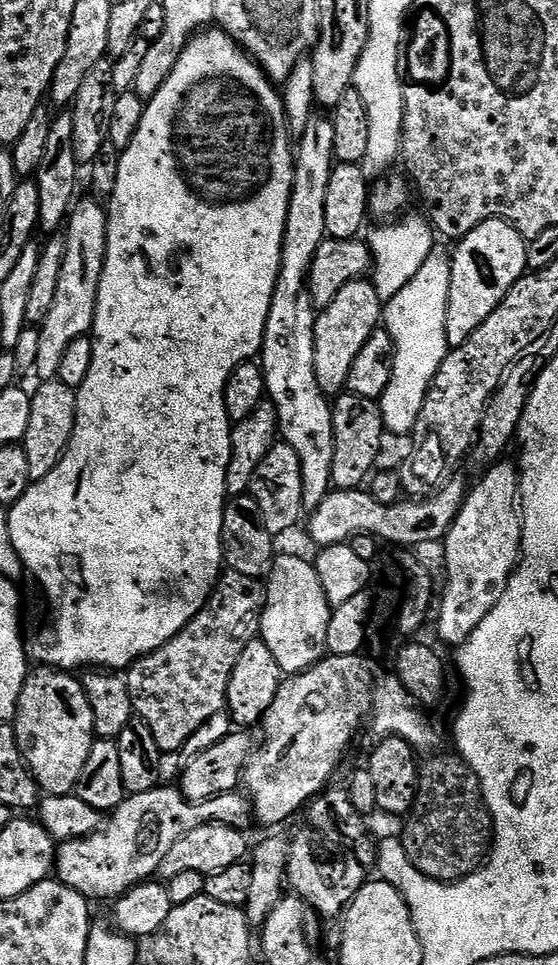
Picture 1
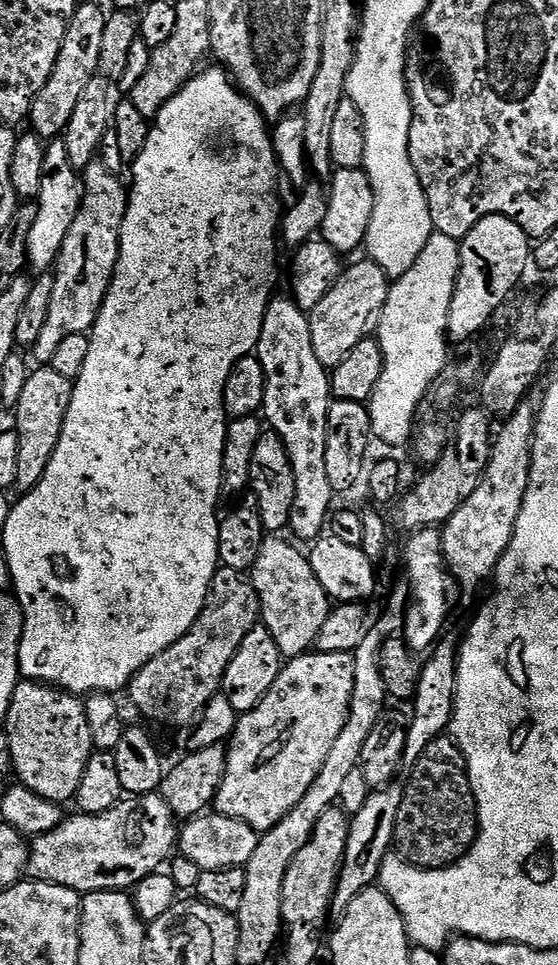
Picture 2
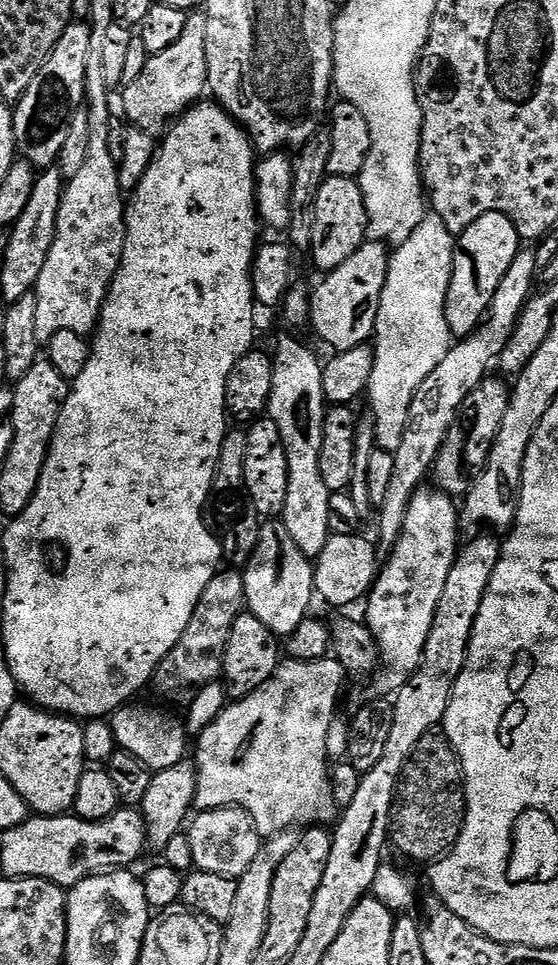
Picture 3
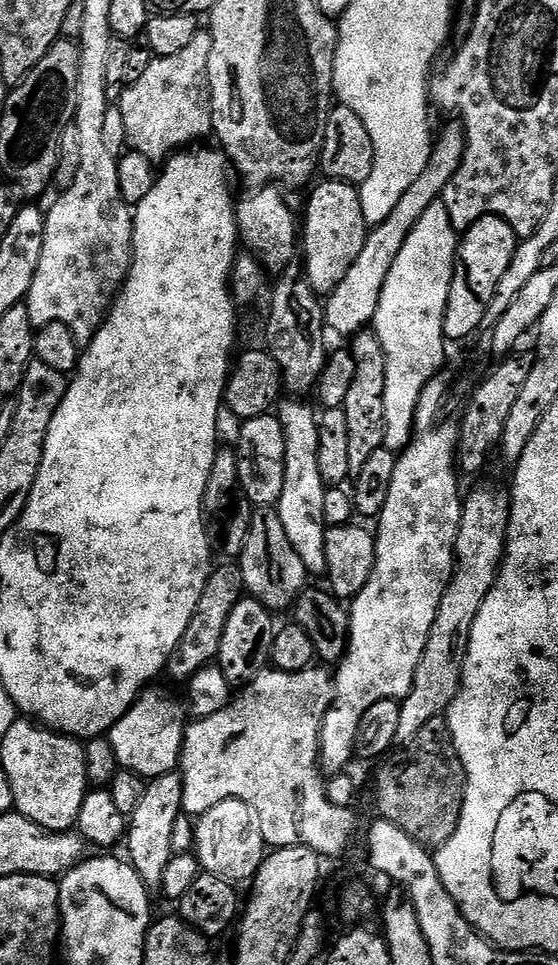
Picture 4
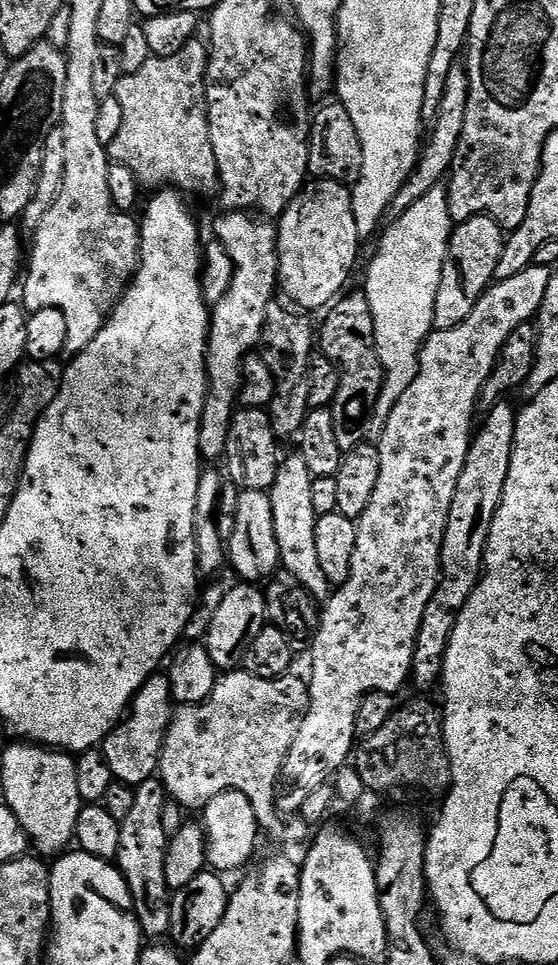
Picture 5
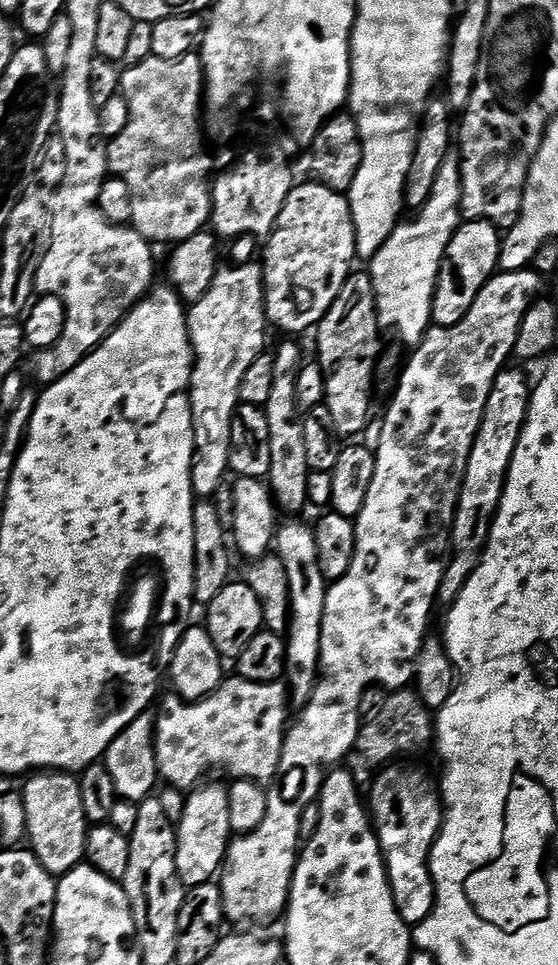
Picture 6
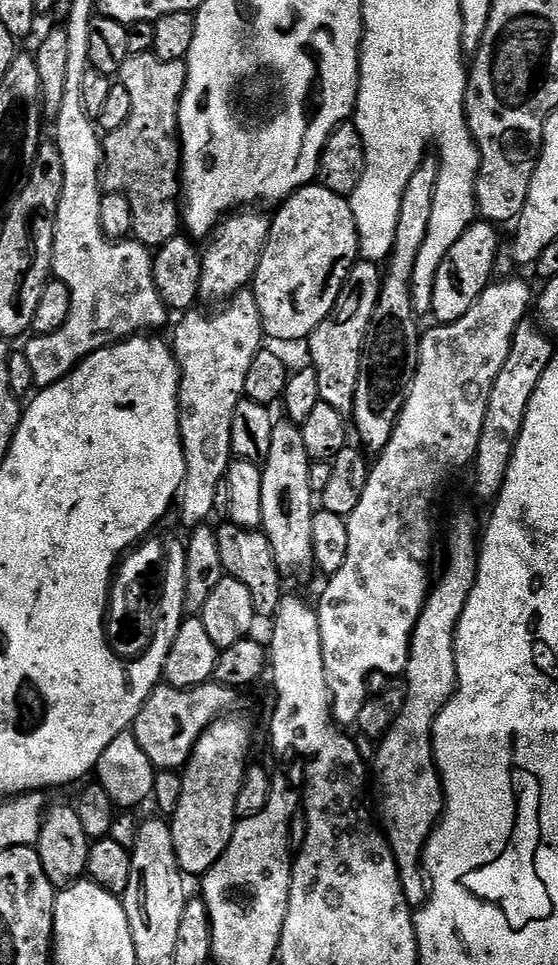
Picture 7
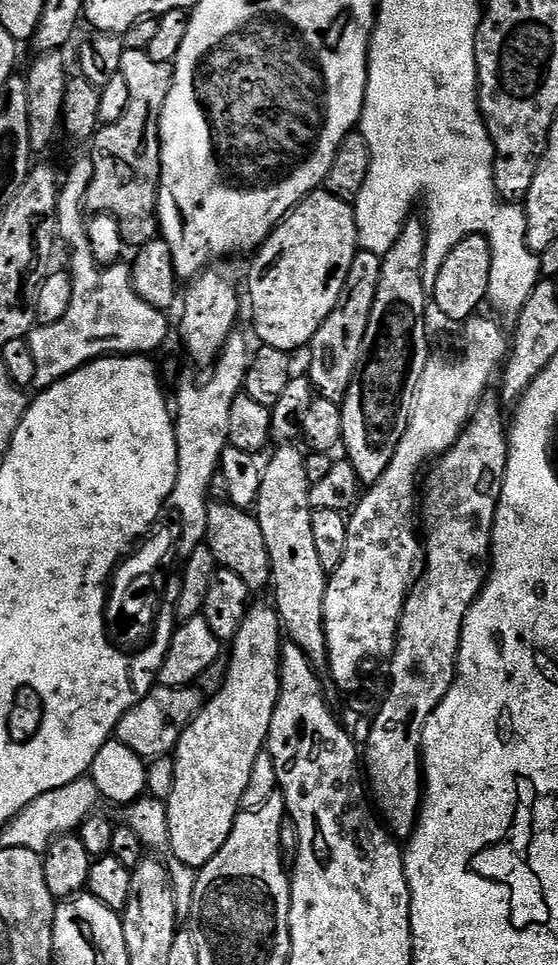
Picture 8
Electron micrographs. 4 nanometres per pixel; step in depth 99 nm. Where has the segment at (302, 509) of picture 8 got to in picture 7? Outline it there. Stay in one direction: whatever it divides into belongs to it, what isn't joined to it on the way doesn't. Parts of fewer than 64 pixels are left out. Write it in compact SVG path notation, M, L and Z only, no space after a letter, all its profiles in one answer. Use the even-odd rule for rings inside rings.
M287 418L277 419L274 438L270 438L270 454L262 465L262 531L274 550L276 565L284 574L304 572L314 564L312 465L313 461L306 454L306 445L302 443L300 425Z

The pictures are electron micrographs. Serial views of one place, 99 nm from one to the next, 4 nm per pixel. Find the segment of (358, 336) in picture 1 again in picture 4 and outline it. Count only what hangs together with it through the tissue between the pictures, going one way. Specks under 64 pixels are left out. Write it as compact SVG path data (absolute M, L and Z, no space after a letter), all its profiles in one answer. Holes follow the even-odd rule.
M453 122L441 130L440 137L438 135L435 137L426 170L422 170L422 174L414 178L410 190L402 194L398 206L394 206L392 213L365 235L362 250L354 258L344 277L331 292L327 293L322 304L322 320L329 329L332 327L338 335L351 337L373 323L376 307L380 301L380 291L386 282L386 274L398 250L404 245L408 231L419 222L422 214L426 214L428 207L437 203L443 195L446 182L455 174L463 156L464 126L459 122Z

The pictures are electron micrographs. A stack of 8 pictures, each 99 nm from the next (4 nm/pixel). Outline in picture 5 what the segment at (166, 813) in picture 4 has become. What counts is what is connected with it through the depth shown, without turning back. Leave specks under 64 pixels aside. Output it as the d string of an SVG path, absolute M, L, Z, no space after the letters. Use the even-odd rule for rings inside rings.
M159 779L145 781L135 789L132 809L120 825L122 846L118 857L118 867L124 873L124 880L132 891L136 916L140 919L140 931L145 937L164 938L172 926L172 905L170 889L166 882L166 858L170 837L163 829L163 806L166 789Z

